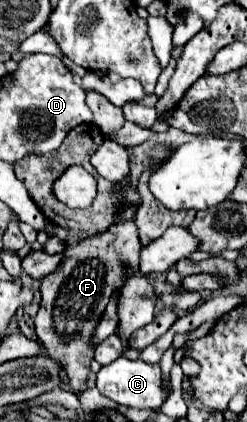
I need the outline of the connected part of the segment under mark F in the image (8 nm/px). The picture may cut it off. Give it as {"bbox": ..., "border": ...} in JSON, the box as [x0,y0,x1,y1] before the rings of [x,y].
{"bbox":[34,220,140,392],"border":[[[134,220],[114,224],[108,232],[66,248],[64,264],[52,272],[52,276],[42,278],[42,304],[34,318],[34,330],[38,340],[46,346],[48,356],[66,370],[68,384],[74,392],[86,390],[90,362],[94,358],[92,338],[96,324],[100,322],[112,292],[124,286],[130,272],[138,270],[140,248]]]}

